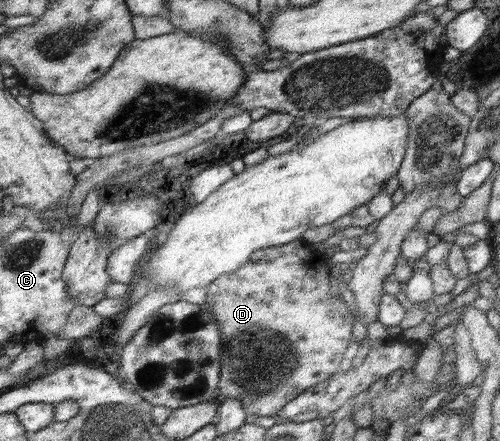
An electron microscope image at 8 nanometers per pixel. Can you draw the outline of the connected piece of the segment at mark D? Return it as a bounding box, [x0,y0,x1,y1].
[205,237,354,417]

